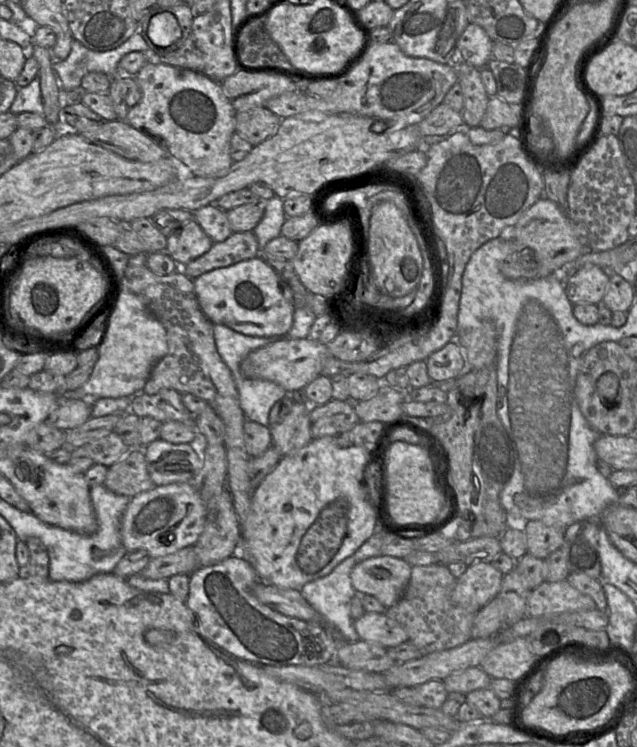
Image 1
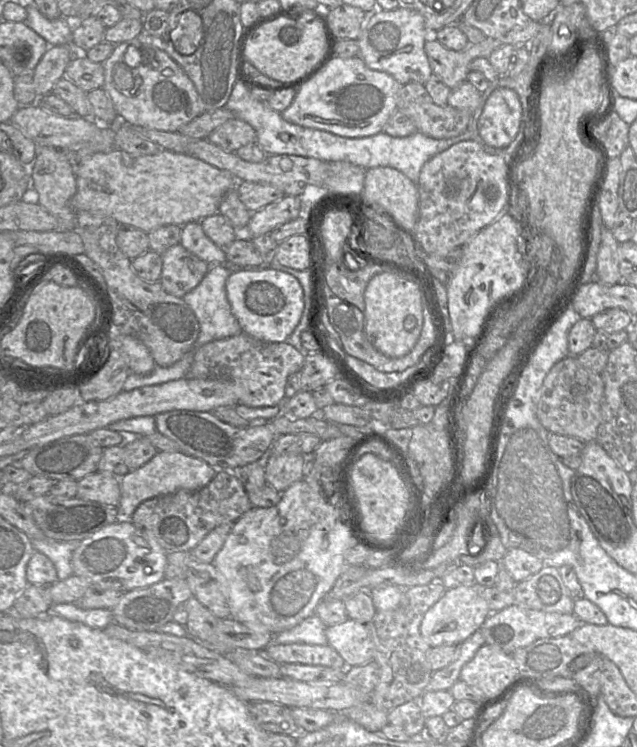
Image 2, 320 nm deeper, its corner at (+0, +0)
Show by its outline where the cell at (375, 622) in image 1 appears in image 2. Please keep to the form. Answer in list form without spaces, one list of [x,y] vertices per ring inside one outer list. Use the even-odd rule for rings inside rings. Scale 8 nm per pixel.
[[[348,618],[325,629],[327,644],[343,658],[347,667],[373,660],[373,642],[364,623]]]

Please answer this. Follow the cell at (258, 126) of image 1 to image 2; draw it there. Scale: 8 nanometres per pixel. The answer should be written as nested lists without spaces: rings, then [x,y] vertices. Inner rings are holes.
[[[233,118],[215,128],[207,140],[227,152],[236,152],[248,144],[257,144],[257,133],[247,122]]]

